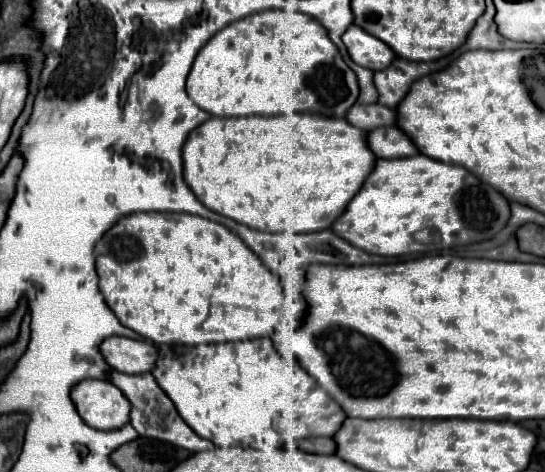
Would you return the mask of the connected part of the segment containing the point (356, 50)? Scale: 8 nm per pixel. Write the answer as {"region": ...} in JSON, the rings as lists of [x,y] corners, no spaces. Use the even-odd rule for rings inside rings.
{"region":[[[352,24],[344,32],[342,42],[346,44],[350,58],[356,64],[370,70],[384,70],[384,66],[390,66],[390,62],[396,58],[396,54],[388,44],[380,42],[378,38],[374,38],[356,24]]]}

